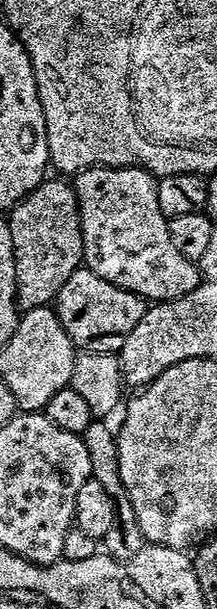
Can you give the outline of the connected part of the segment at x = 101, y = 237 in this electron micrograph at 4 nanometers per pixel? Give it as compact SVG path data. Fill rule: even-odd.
M92 167L82 170L73 184L83 218L83 259L86 268L101 275L101 279L136 293L148 303L176 301L199 289L199 266L181 255L173 243L170 220L161 211L161 203L157 199L159 182L155 174L138 167Z

